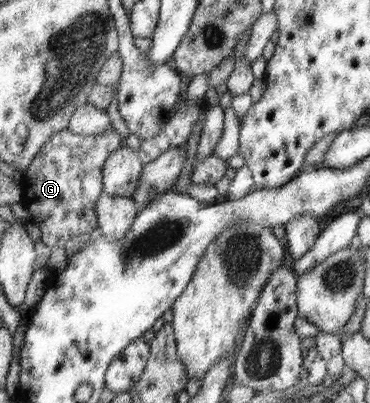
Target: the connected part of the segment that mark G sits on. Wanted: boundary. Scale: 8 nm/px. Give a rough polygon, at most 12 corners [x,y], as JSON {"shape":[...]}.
{"shape":[[110,127],[55,133],[20,201],[48,247],[92,233]]}

